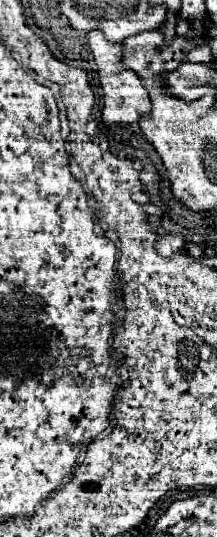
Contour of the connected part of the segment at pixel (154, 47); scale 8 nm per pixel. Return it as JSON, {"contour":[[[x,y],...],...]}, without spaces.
{"contour":[[[141,32],[123,40],[125,66],[139,74],[139,78],[151,78],[159,72],[177,70],[185,62],[185,56],[197,46],[197,40],[175,36],[171,44],[165,44],[165,36],[155,32]]]}

